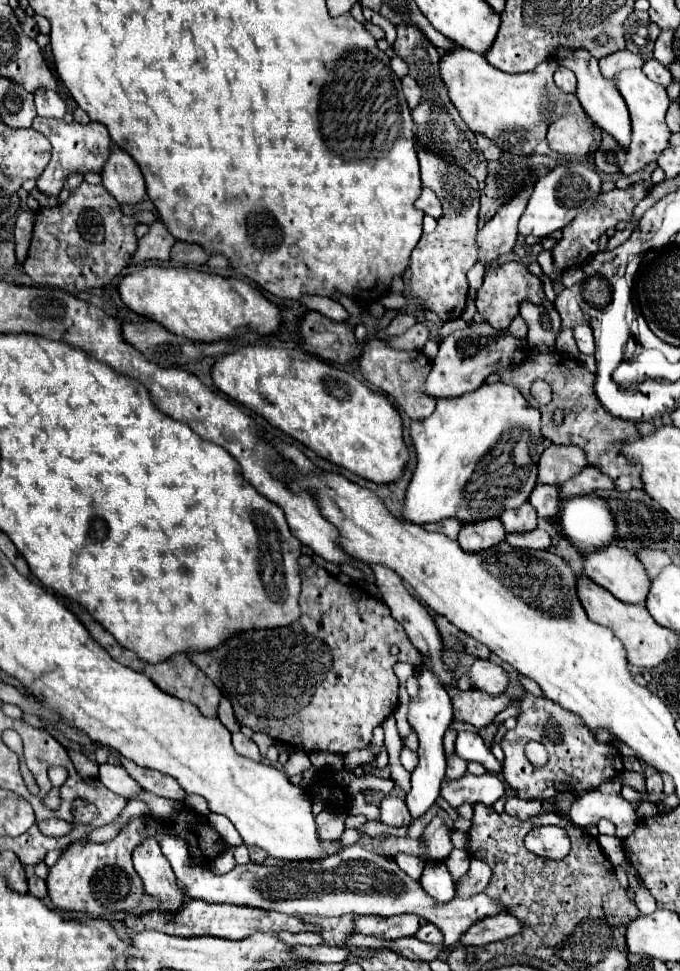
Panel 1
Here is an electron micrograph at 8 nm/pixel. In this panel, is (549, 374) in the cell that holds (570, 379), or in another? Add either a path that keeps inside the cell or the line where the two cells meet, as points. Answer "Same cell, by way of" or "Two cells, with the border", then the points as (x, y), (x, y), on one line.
Same cell, by way of (560, 375)

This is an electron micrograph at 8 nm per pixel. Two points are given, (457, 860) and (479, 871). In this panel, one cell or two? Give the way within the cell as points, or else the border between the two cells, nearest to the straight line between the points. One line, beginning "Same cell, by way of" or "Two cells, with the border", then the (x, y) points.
Two cells, with the border (456, 882), (459, 882), (466, 875), (467, 865), (469, 864), (472, 858)

